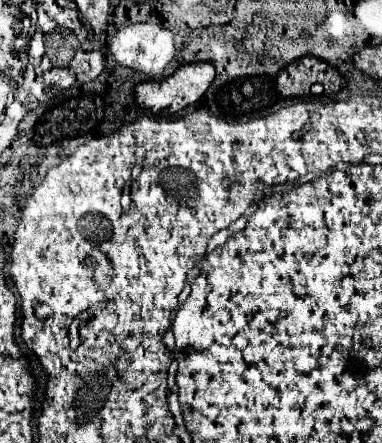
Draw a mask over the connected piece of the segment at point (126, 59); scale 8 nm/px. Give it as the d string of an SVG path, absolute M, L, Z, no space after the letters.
M140 22L127 24L127 26L118 28L112 36L108 52L114 56L114 60L122 66L128 66L140 74L148 76L162 76L166 66L174 60L176 48L174 48L174 36L172 32L162 24L154 22Z

